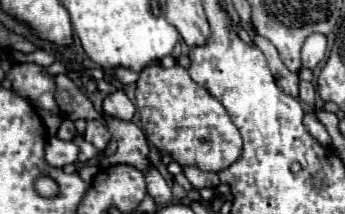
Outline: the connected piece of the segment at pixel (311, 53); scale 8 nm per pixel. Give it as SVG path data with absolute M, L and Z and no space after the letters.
M313 33L305 39L303 51L301 51L301 59L303 59L303 67L315 69L315 65L323 60L327 51L327 37L321 33Z

